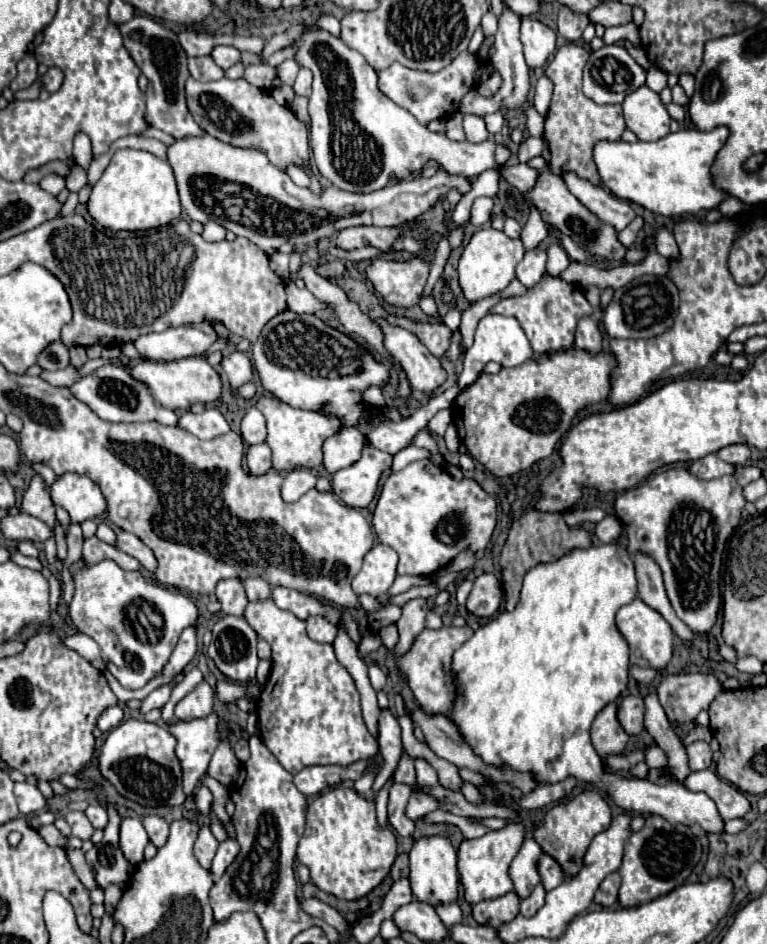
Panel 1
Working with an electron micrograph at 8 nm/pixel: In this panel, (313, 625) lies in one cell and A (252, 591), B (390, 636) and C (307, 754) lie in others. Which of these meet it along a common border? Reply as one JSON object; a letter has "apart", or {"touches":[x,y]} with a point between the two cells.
{"A":"apart","B":"apart","C":{"touches":[314,639]}}

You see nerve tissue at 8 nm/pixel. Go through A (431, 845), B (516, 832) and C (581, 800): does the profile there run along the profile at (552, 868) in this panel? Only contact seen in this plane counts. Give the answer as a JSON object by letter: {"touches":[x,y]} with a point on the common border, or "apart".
{"A":"apart","B":"apart","C":{"touches":[557,862]}}

